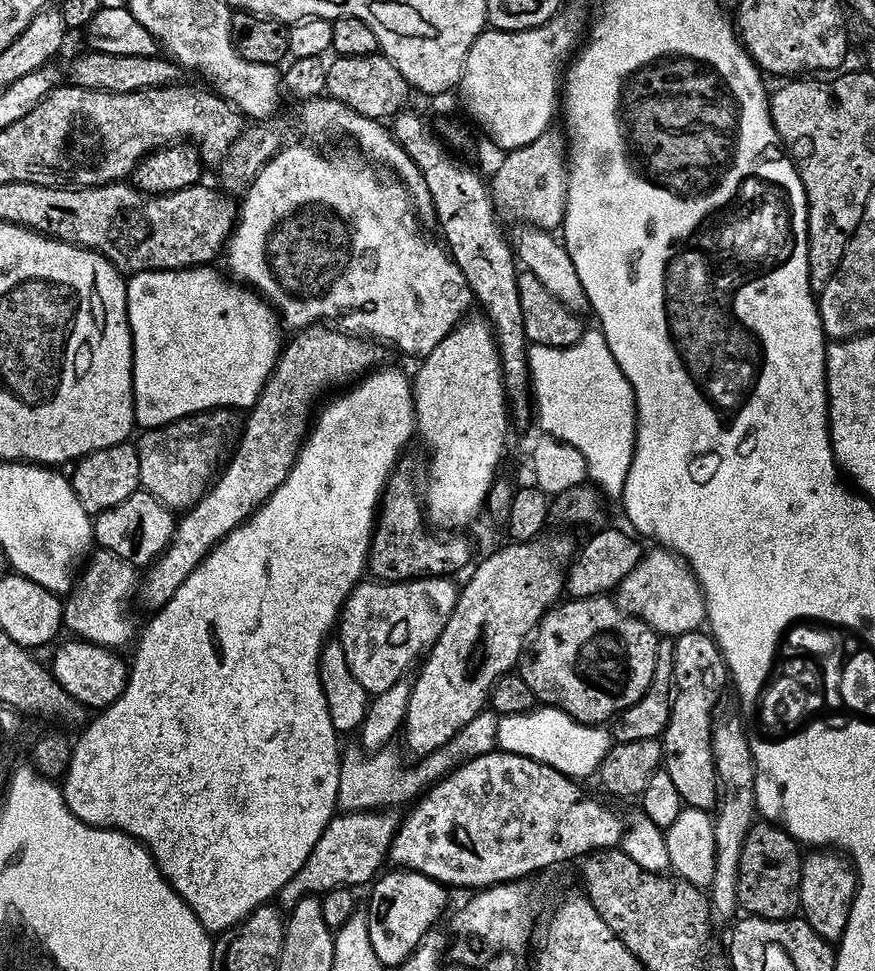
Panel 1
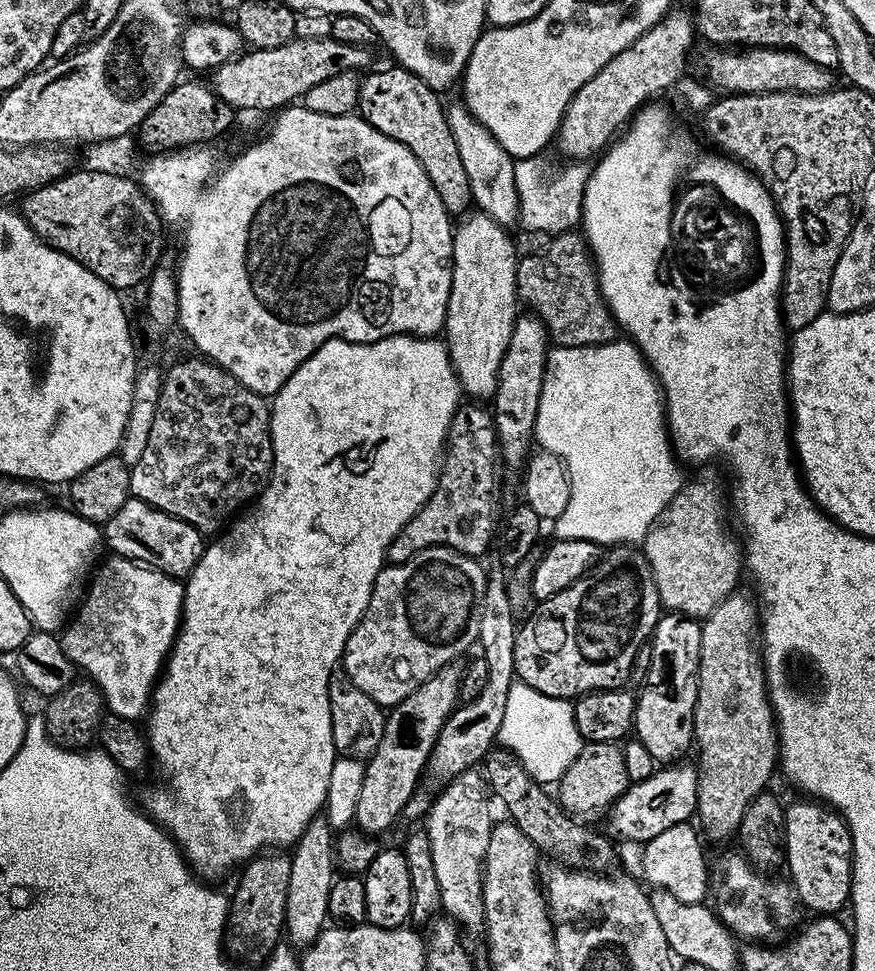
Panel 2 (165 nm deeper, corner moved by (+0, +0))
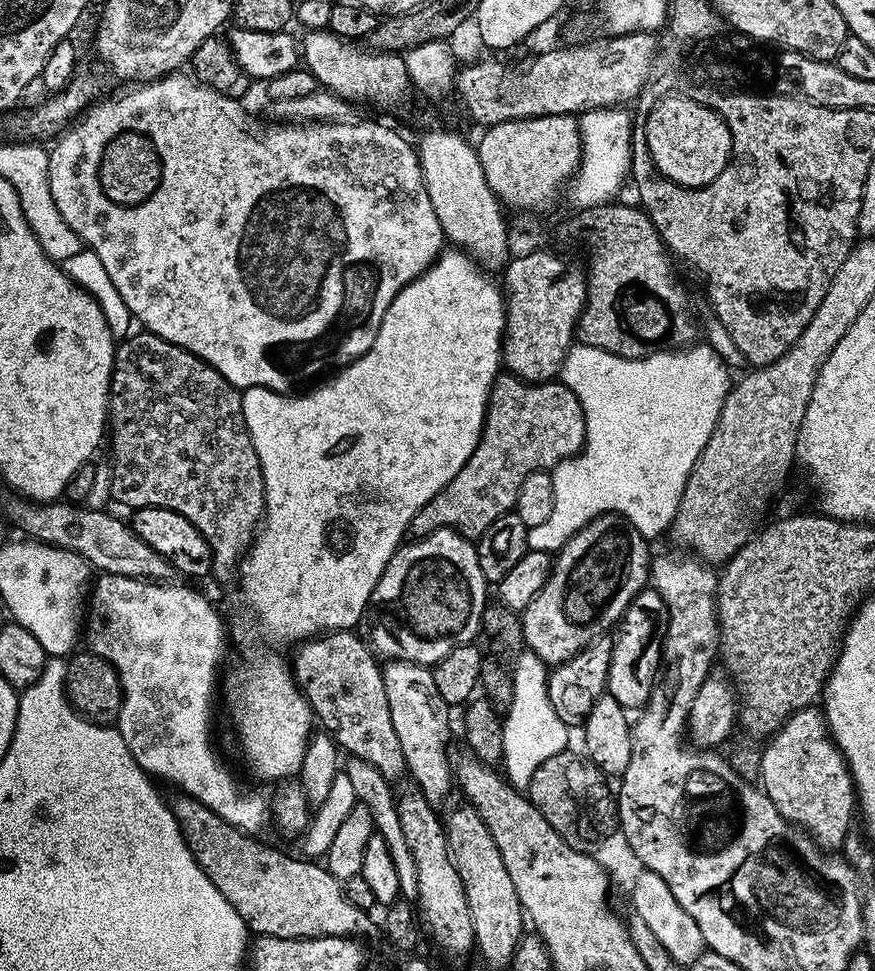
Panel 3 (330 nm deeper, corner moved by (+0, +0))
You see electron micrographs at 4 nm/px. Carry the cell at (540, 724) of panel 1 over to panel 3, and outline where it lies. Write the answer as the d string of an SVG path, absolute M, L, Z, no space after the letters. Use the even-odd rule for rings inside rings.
M524 651L515 668L514 702L504 716L502 761L507 781L517 791L527 791L534 771L554 754L567 749L569 727L562 722L550 706L547 686L547 665L533 652Z

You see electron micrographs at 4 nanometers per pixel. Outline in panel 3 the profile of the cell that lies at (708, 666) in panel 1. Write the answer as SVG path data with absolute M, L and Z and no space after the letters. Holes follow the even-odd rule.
M655 588L641 590L630 602L630 606L615 629L612 661L608 671L607 695L613 696L626 710L643 709L656 684L656 671L662 668L662 636L656 633L656 620L667 621L668 607Z

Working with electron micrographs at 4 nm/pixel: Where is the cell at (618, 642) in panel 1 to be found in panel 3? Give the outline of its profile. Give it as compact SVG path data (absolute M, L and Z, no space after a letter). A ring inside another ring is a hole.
M606 513L582 526L555 553L547 582L523 610L524 643L527 651L533 652L544 665L555 666L566 663L570 657L577 656L588 644L611 633L619 625L630 602L641 590L649 587L648 545L650 545L649 541L638 532L635 526L618 513Z

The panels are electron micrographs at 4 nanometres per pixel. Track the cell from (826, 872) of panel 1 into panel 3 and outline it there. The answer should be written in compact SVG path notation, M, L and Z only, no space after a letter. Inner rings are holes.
M815 707L802 708L792 713L765 744L768 745L764 752L762 748L759 753L760 779L770 802L778 806L791 824L803 828L821 848L839 849L853 827L852 812L854 816L858 801L848 764L832 741L823 715Z

